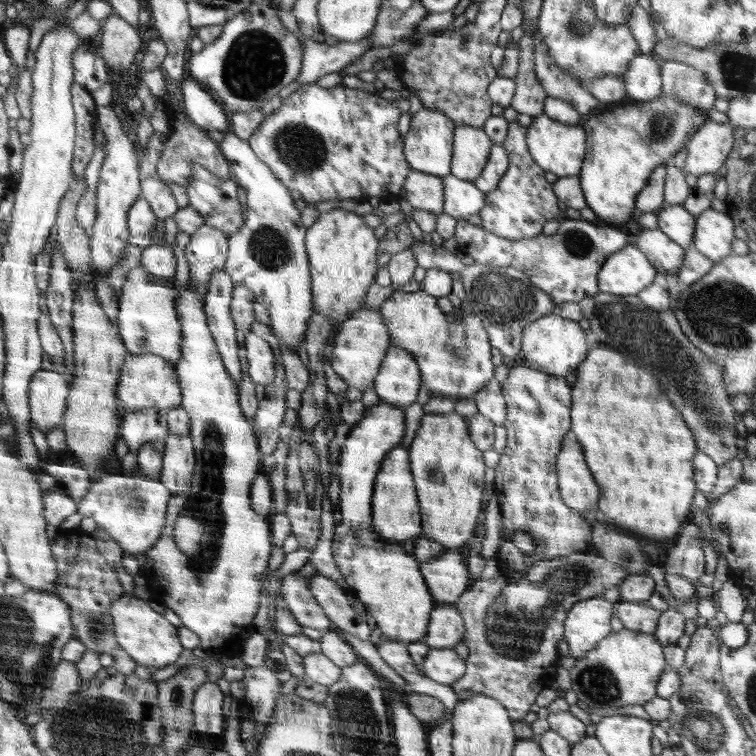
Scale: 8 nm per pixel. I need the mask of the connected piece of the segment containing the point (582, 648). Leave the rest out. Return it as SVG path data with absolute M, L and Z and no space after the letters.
M600 597L580 601L568 611L564 639L569 645L569 656L583 657L610 635L612 612L612 602Z

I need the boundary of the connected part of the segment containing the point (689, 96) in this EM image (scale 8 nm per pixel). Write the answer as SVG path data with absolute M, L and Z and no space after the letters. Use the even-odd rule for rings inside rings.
M675 60L661 61L660 66L662 94L683 100L701 110L713 107L717 99L704 72Z

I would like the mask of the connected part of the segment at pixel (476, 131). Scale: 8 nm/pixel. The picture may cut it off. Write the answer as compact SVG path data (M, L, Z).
M478 126L455 127L454 154L451 175L460 180L473 181L483 174L492 146L491 137Z

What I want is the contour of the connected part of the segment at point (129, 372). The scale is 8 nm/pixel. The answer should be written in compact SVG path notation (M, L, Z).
M132 354L127 356L123 374L120 375L120 386L116 387L116 398L120 406L128 411L146 408L172 409L180 407L183 395L182 386L179 384L179 376L175 367L168 364L162 356L156 354Z

